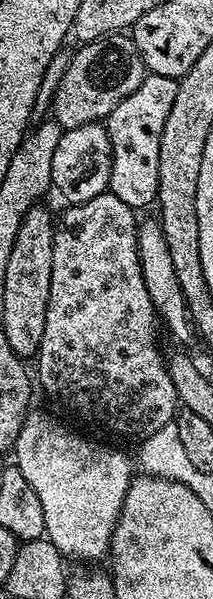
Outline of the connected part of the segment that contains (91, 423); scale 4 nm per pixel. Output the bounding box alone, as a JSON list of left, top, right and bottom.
[38,190,178,441]

